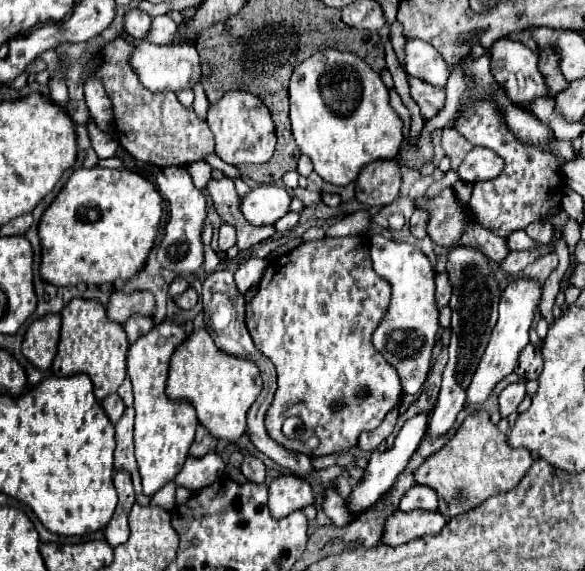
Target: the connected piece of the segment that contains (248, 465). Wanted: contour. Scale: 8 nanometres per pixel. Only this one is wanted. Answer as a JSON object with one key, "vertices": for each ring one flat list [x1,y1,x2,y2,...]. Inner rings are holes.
{"vertices":[[246,456,244,462,242,462,242,466,240,466,240,470,246,476,246,480,250,480,250,482,264,482,266,466,256,456]]}

